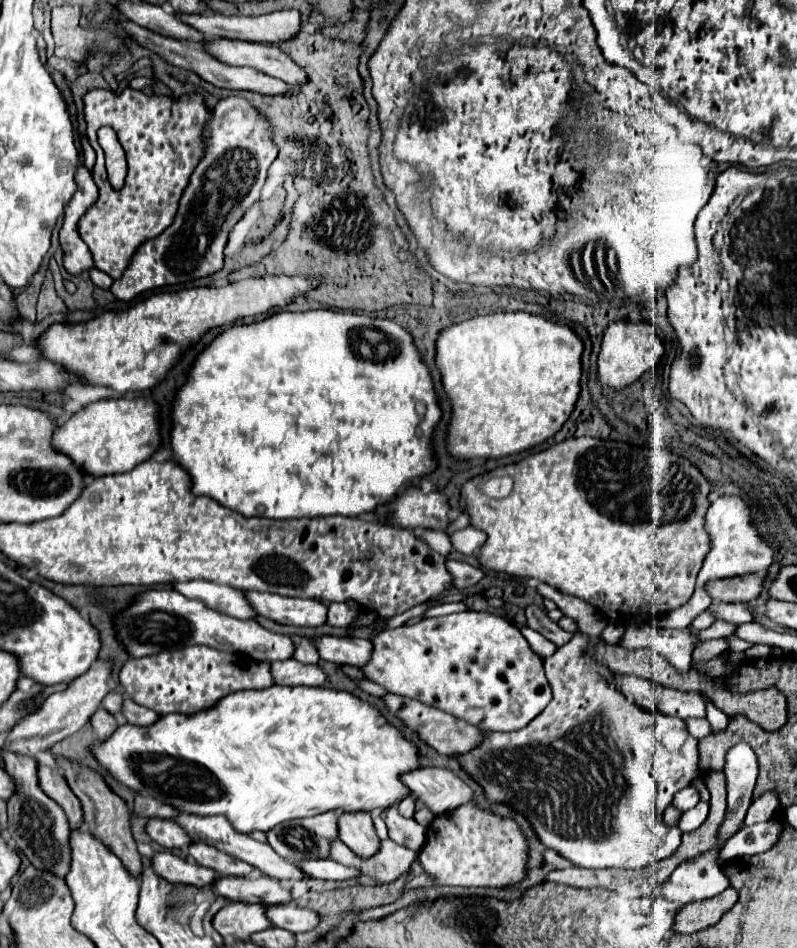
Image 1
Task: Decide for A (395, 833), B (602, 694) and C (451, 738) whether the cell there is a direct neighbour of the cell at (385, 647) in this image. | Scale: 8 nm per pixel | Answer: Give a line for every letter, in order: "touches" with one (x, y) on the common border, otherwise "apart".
A: apart
B: touches (539, 712)
C: touches (438, 708)

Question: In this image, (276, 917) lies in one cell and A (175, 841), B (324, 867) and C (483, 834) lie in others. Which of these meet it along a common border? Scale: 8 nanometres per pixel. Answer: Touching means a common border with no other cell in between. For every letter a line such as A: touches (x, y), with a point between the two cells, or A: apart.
A: apart
B: apart
C: apart

